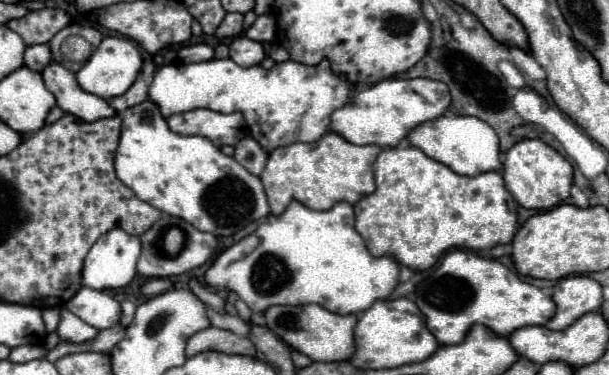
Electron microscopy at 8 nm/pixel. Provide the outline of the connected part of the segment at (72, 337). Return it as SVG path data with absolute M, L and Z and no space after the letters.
M65 307L61 311L61 323L57 327L57 333L63 341L69 343L85 343L97 337L97 329L93 329L91 325L87 325L85 321L81 321L77 315L69 313Z

